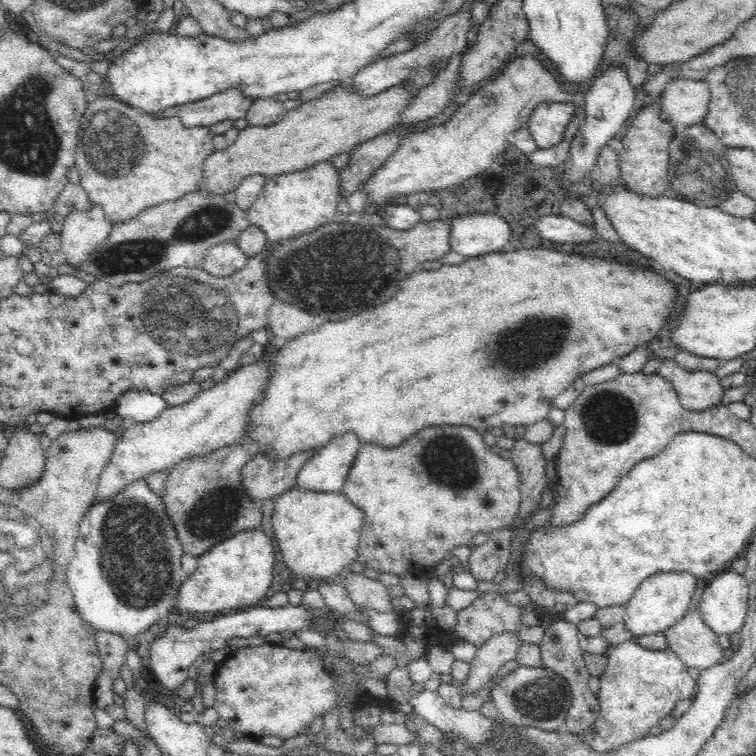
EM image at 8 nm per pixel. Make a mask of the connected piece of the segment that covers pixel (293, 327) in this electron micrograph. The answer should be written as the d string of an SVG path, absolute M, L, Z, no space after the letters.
M275 300L268 310L268 325L274 336L291 339L314 328L313 316L286 301Z

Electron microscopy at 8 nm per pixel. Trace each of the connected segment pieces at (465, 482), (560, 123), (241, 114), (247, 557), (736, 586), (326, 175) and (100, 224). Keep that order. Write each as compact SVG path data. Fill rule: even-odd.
M430 426L420 430L410 439L400 443L398 446L384 447L378 443L364 443L348 472L348 478L344 482L343 494L357 508L364 511L364 522L360 534L359 547L357 550L357 561L363 568L372 568L378 572L393 572L398 576L410 574L422 574L426 566L436 566L438 562L450 556L450 550L458 546L467 546L471 543L476 533L492 533L494 531L506 528L513 522L520 502L522 502L519 490L519 472L512 464L512 459L504 458L490 451L490 446L483 440L482 432L471 428L470 426Z
M541 102L527 124L538 148L550 148L563 139L564 130L571 121L575 105L559 102Z
M230 87L208 98L170 107L154 113L156 117L178 116L184 127L207 126L222 122L222 120L237 120L245 118L247 110L254 100L246 97L242 89Z
M261 529L238 532L228 540L216 544L197 559L196 570L187 575L176 594L175 606L179 612L188 612L198 618L212 617L223 610L254 604L267 596L266 592L274 577L274 546L270 537Z
M722 571L713 578L697 605L702 620L716 635L732 635L743 627L749 609L749 582L734 571Z
M330 161L318 162L291 173L270 175L247 210L248 222L258 225L266 233L267 242L274 242L294 238L340 220L340 213L336 209L340 199L339 177L339 169Z
M102 205L71 210L59 233L67 263L76 267L87 261L90 253L108 238L110 230L112 221L106 219Z

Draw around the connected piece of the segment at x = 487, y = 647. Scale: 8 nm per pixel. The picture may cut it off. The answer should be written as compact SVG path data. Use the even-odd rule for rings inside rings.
M506 632L490 638L477 649L474 660L469 663L468 680L456 685L460 697L475 693L476 689L486 686L505 662L516 658L518 647L522 644L517 632Z

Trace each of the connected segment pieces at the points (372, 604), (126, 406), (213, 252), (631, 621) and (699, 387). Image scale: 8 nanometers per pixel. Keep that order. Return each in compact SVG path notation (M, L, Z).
M350 571L344 578L343 585L346 592L362 609L371 608L382 613L388 613L394 609L386 587L378 579L370 579L362 573Z
M133 389L123 393L112 410L130 423L142 423L154 420L166 408L166 402L160 394Z
M236 240L214 243L204 255L202 267L213 277L227 277L243 269L248 256L238 247Z
M686 571L659 572L644 579L634 591L632 598L625 602L626 611L623 618L626 629L630 630L635 640L645 640L650 636L664 634L674 626L689 608L692 608L692 595L696 588L697 578Z
M663 359L658 368L651 367L650 370L673 383L679 402L686 410L706 410L723 402L725 390L715 373L686 371L672 359Z

